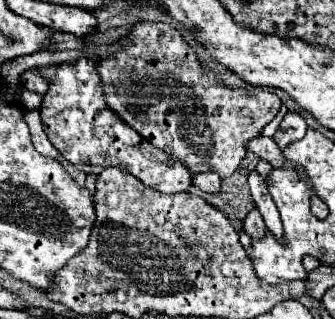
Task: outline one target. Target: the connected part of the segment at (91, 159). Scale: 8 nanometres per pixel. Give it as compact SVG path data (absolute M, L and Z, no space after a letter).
M79 57L75 63L39 67L41 77L47 79L49 91L41 103L41 121L51 145L85 175L99 175L105 167L119 167L135 175L143 185L161 193L181 193L191 187L191 173L183 163L177 163L145 143L137 131L117 119L103 101L101 79L95 69L95 59Z

